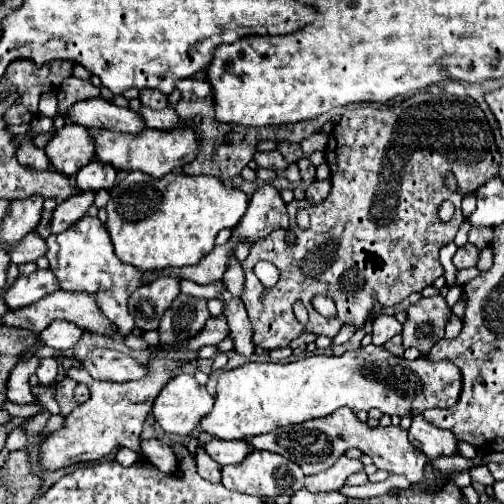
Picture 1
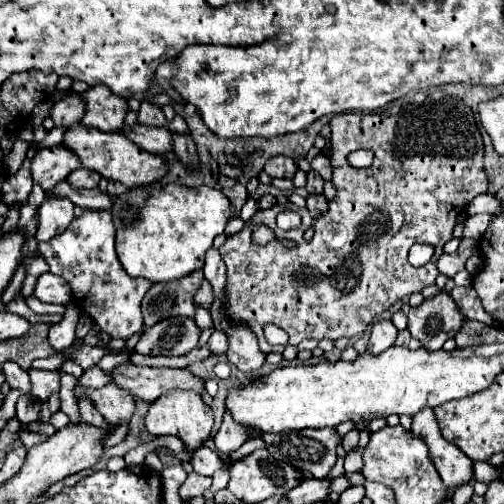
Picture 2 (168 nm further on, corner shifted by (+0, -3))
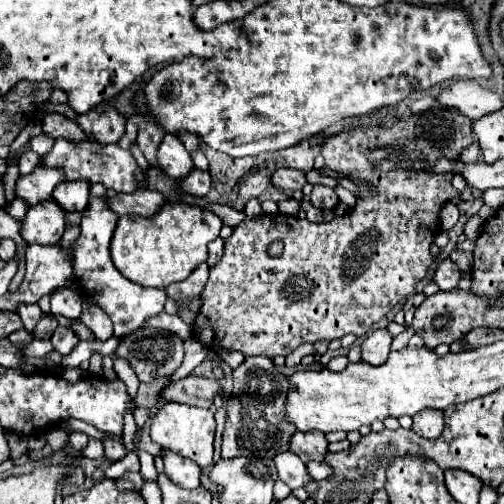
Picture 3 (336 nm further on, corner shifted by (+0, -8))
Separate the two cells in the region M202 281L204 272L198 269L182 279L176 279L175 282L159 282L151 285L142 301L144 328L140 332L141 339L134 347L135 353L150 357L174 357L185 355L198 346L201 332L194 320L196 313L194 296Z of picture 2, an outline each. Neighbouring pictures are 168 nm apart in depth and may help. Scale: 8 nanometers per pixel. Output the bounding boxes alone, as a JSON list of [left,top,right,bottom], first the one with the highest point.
[[142,269,204,327],[135,316,201,357]]

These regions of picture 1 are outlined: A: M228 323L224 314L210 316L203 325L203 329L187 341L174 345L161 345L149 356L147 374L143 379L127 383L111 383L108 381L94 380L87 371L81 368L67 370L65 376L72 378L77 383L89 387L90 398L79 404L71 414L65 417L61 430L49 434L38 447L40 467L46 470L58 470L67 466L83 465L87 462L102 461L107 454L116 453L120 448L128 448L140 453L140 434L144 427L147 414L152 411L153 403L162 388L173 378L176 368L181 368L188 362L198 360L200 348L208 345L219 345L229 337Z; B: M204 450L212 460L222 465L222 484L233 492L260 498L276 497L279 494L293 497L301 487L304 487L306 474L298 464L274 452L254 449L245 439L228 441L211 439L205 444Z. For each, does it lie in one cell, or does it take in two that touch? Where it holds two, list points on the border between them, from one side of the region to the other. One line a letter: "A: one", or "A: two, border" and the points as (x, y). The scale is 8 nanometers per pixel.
A: one
B: two, border (253, 448), (240, 461), (222, 466)

